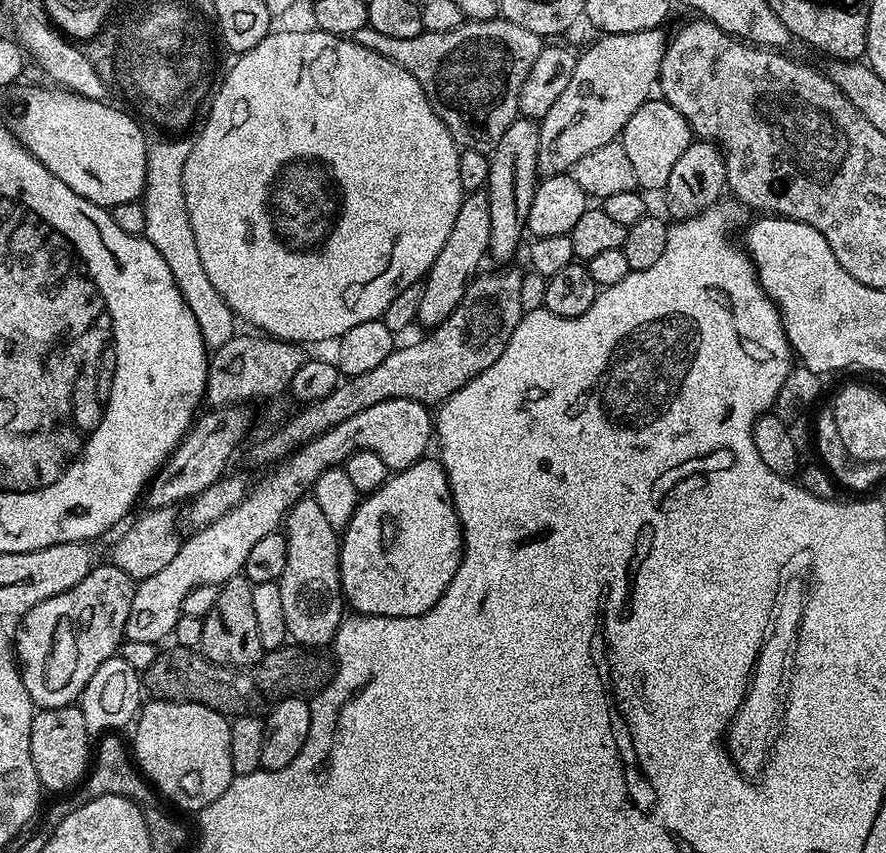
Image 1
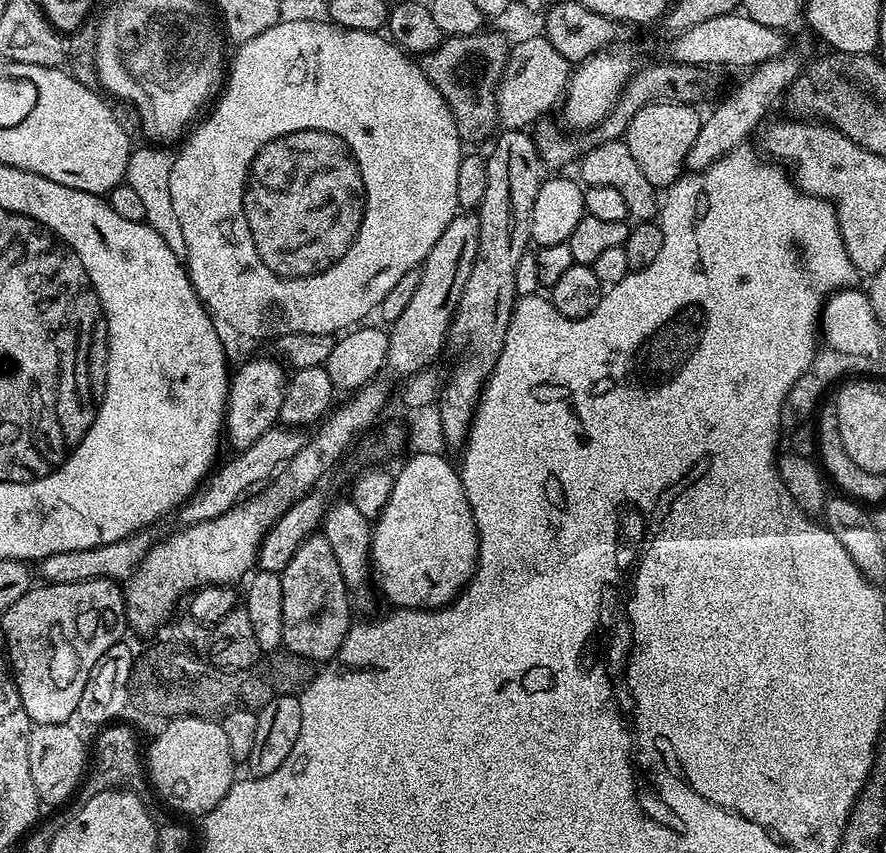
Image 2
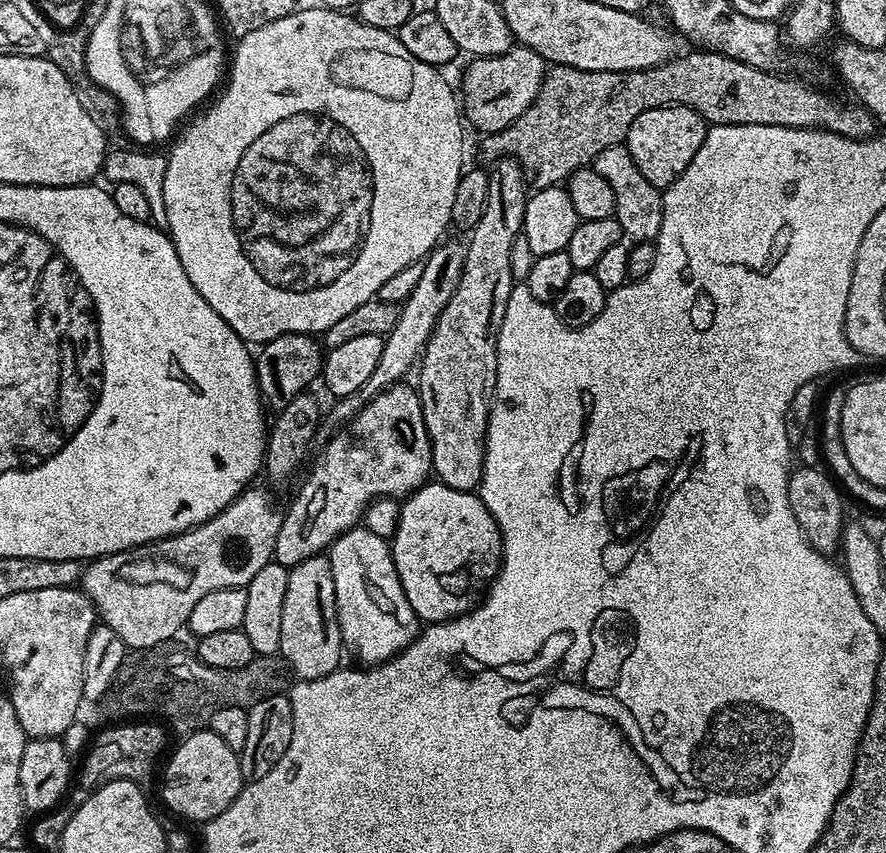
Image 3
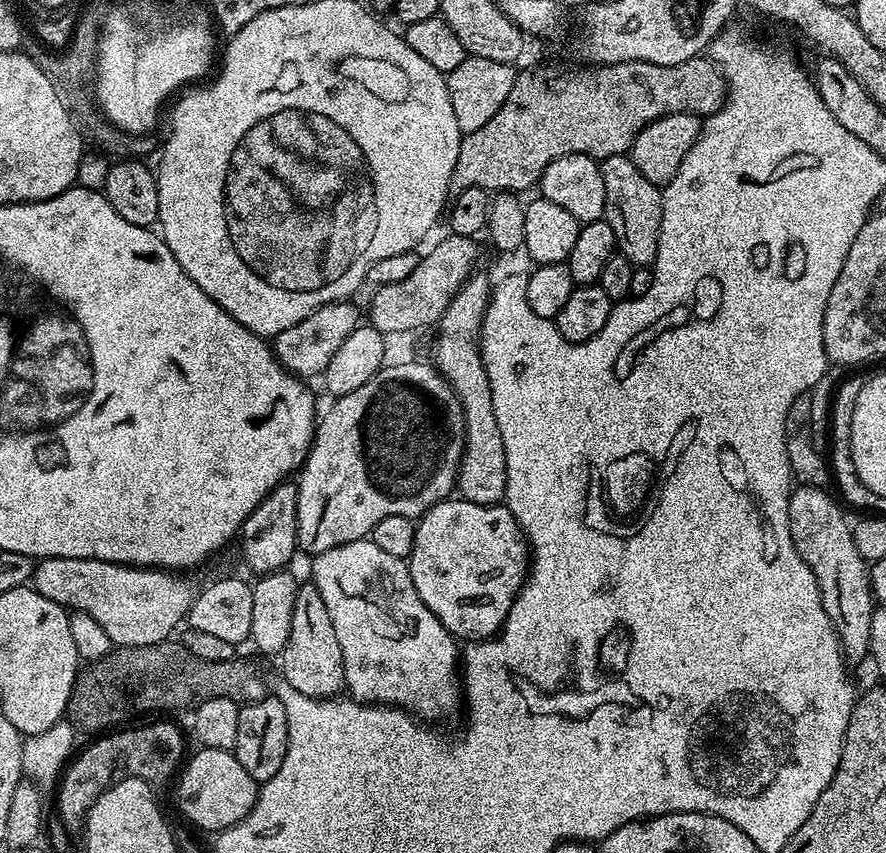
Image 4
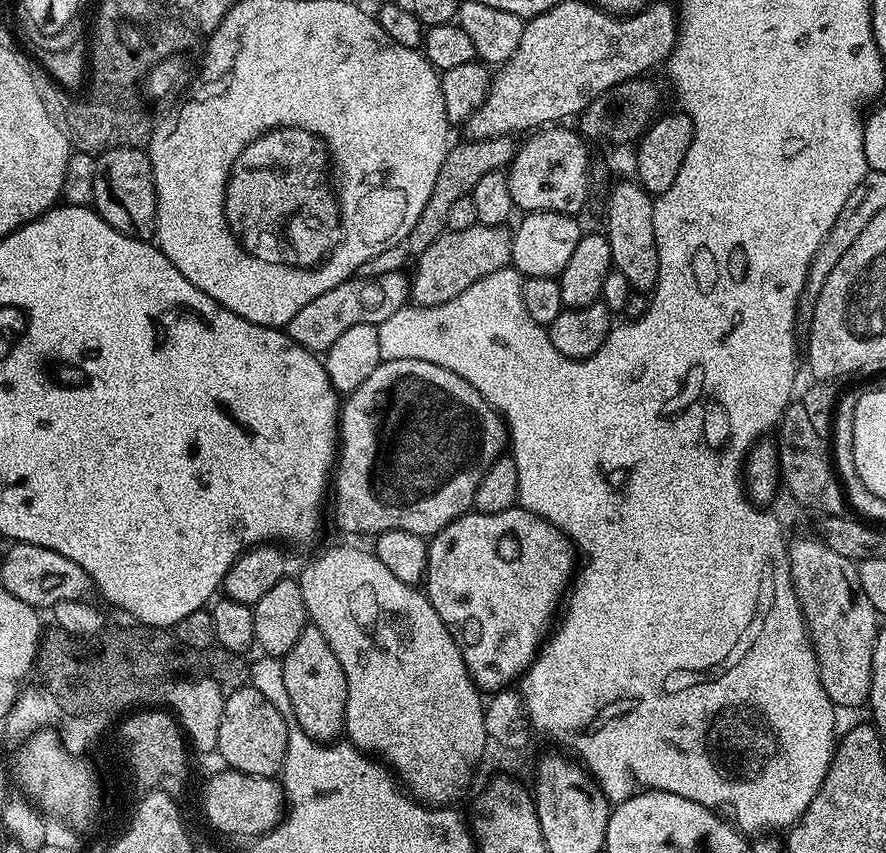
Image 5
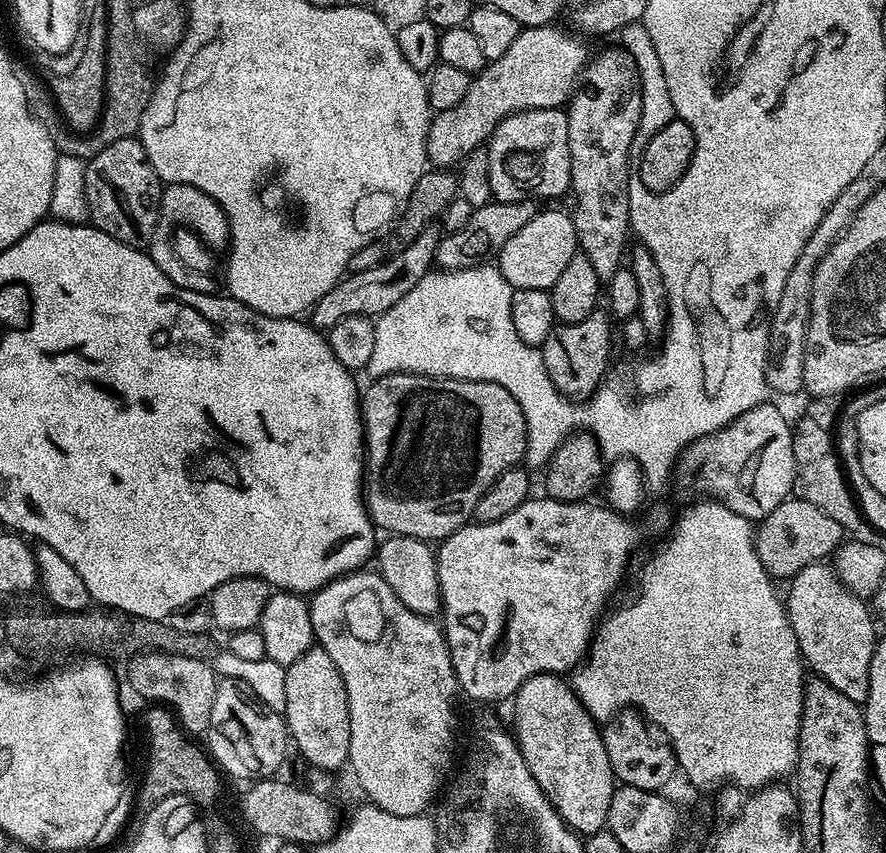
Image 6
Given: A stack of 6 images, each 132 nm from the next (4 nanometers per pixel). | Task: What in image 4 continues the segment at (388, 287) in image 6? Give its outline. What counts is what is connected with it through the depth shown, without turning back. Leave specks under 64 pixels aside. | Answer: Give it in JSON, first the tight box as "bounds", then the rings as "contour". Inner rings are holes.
{"bounds":[270,300,361,378],"contour":[[[335,300],[318,306],[318,310],[314,310],[306,318],[302,318],[302,322],[294,322],[294,326],[290,326],[290,330],[282,330],[282,334],[278,334],[271,341],[270,347],[275,352],[276,359],[287,372],[301,378],[319,377],[326,370],[326,366],[330,366],[330,358],[334,358],[338,346],[342,346],[342,342],[346,342],[346,338],[350,338],[350,334],[354,334],[354,330],[361,320],[361,309],[359,312],[352,302]]]}

